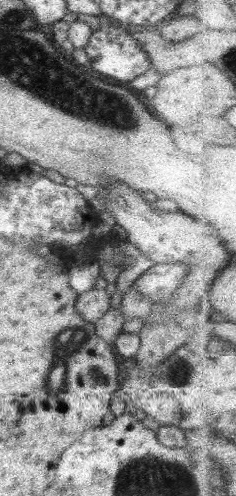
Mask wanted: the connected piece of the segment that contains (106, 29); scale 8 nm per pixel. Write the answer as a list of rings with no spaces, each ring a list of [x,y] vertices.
[[[116,20],[106,22],[106,24],[102,23],[100,29],[93,31],[84,50],[90,59],[91,67],[96,72],[104,74],[108,78],[115,78],[118,82],[130,82],[150,70],[150,66],[152,66],[142,45],[124,27],[118,27]]]

